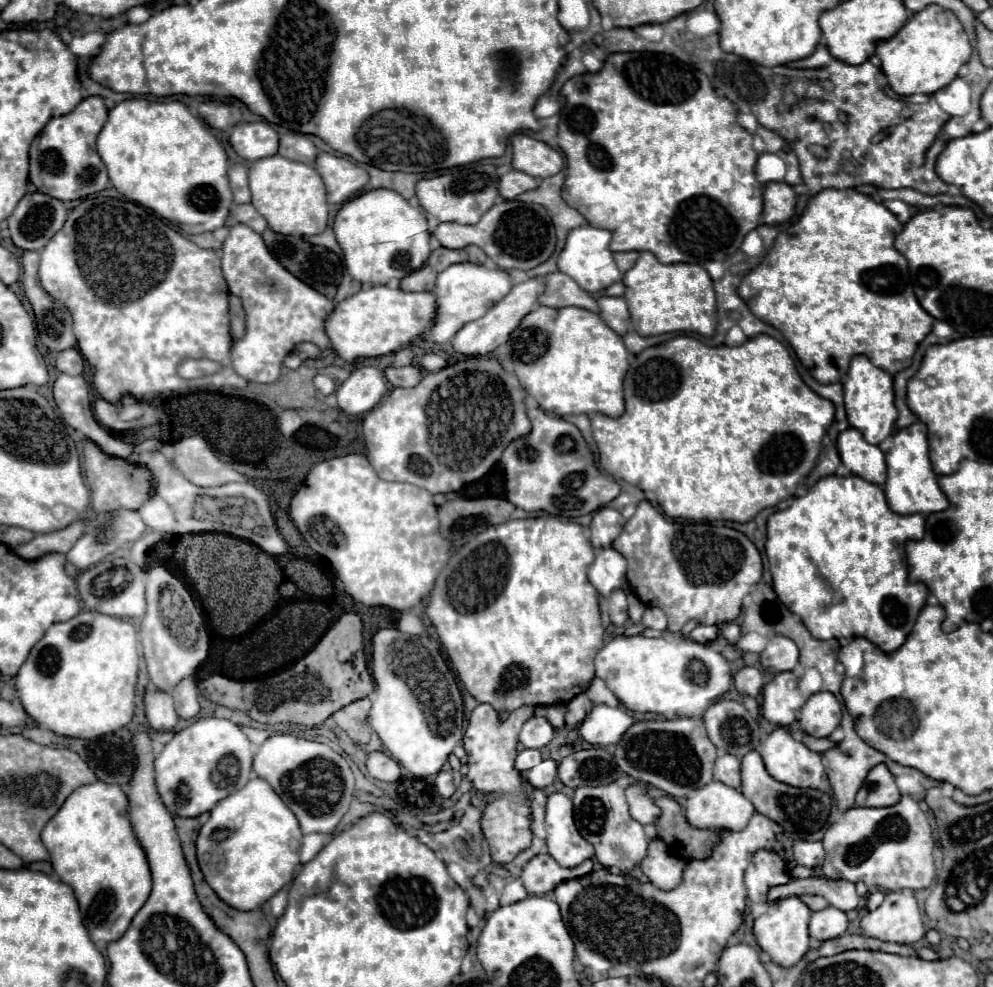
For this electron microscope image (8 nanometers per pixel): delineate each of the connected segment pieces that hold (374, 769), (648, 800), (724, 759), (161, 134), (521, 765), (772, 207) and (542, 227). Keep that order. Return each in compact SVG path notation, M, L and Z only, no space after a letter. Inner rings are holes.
M380 751L378 753L372 753L368 757L366 767L368 767L368 773L374 779L378 779L378 781L392 783L392 781L398 781L400 775L402 775L402 767L392 757L388 757L388 755L380 753Z
M632 783L626 787L626 799L628 799L628 805L630 805L630 815L646 825L646 823L654 823L660 815L660 809L658 805L652 801L652 797L646 795L644 787L638 785L638 783Z
M720 753L714 765L714 779L738 789L740 787L740 761L736 757L728 757L728 753Z
M126 99L110 109L96 143L112 185L130 201L168 219L186 233L206 233L226 223L232 191L222 143L182 101Z
M524 749L518 755L518 759L516 759L516 769L518 771L528 771L534 765L538 765L540 761L542 761L542 757L540 757L540 751L538 749Z
M768 183L764 185L764 223L780 225L794 215L798 195L788 183Z
M502 201L494 205L476 225L440 223L434 237L448 249L462 249L466 245L478 245L484 253L502 269L534 269L544 263L556 247L556 235L550 215L542 205L522 201Z

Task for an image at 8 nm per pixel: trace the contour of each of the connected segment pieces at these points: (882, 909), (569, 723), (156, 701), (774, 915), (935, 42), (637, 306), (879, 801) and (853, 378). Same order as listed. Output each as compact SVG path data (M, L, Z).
M910 891L886 893L884 903L878 909L868 911L860 925L868 937L890 943L912 945L926 935L922 911Z
M580 693L572 701L568 701L566 703L566 729L576 729L590 709L592 709L592 701L588 699L586 693Z
M152 685L146 687L142 693L144 701L144 713L146 721L154 731L170 731L178 723L178 713L172 705L172 695L166 691L160 691Z
M786 897L780 901L772 901L768 903L766 913L754 919L754 937L762 947L762 951L770 955L772 961L776 961L778 965L796 965L796 961L800 961L808 951L810 915L812 911L800 897Z
M928 5L928 9L916 13L892 39L882 41L876 47L888 85L902 97L936 93L958 77L958 71L970 59L970 53L972 47L960 21L952 11L946 11L940 5Z
M642 251L636 265L624 273L628 311L634 331L640 335L662 335L674 331L712 337L716 331L716 295L708 271L690 263L660 263L652 253Z
M876 765L864 785L856 795L858 807L892 807L900 801L900 791L894 783L894 775L888 771L886 765Z
M856 355L850 363L850 371L842 387L844 387L844 403L846 403L846 415L848 415L850 425L858 429L870 445L882 443L894 431L894 423L898 417L898 411L894 407L892 375L872 365L868 357Z

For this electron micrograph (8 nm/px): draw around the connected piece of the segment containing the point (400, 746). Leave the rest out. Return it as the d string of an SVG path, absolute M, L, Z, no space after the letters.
M380 629L372 639L372 677L376 681L375 691L368 697L342 707L332 715L332 719L360 745L369 743L370 738L378 736L384 747L392 753L392 757L412 775L436 775L446 763L446 757L452 753L452 749L460 743L464 735L462 695L454 673L450 671L446 659L440 653L438 641L432 639L428 633L424 633L422 637L406 637L396 629Z

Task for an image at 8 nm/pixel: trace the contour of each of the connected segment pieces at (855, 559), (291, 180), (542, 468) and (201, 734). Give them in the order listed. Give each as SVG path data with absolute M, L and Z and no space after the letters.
M858 475L822 477L804 497L796 497L788 509L776 511L768 519L766 557L774 577L774 591L792 613L802 617L816 639L864 637L884 653L892 653L906 641L928 597L924 583L908 581L906 551L902 545L910 539L922 539L924 523L924 515L894 513L886 503L882 487Z
M280 155L258 159L250 165L248 171L250 189L252 189L252 205L260 215L268 221L268 227L280 235L318 235L328 225L328 203L326 203L326 187L322 177L314 167L290 161Z
M536 407L528 409L528 417L532 421L532 433L528 437L512 441L502 455L502 465L506 471L508 501L512 501L516 507L520 507L524 511L546 511L556 517L572 519L572 517L592 513L592 511L608 505L612 499L616 499L620 495L620 485L610 475L604 475L596 467L594 455L588 449L582 433L576 425L564 421L562 417L556 417L556 415L552 417L546 411L536 409Z
M198 719L174 733L172 741L154 761L158 793L166 809L170 813L180 813L180 817L198 817L204 811L210 811L220 799L236 793L252 779L254 747L250 739L228 719L206 719Z

